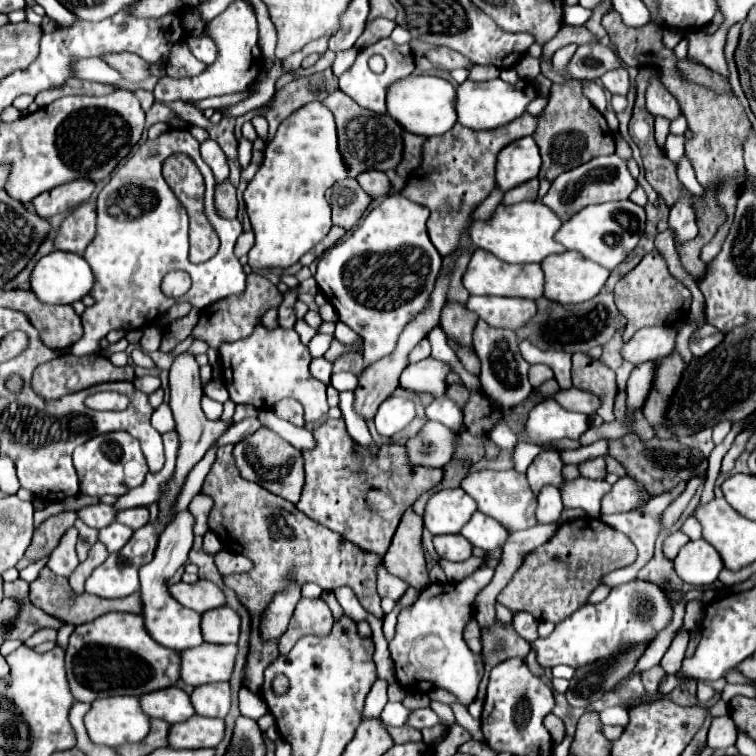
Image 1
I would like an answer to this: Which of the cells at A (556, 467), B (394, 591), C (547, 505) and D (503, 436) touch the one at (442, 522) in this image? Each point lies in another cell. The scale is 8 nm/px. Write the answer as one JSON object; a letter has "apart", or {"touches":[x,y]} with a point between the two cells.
{"A":"apart","B":"apart","C":"apart","D":"apart"}

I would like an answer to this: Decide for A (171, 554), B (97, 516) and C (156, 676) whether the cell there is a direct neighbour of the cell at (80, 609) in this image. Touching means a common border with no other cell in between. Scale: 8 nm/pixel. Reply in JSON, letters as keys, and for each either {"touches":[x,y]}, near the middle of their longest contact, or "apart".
{"A":{"touches":[141,601]},"B":"apart","C":{"touches":[107,613]}}

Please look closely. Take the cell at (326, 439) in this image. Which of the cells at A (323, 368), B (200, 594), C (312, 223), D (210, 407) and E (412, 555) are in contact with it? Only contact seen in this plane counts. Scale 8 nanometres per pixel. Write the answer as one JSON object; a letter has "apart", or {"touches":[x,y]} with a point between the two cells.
{"A":"apart","B":"apart","C":"apart","D":"apart","E":{"touches":[396,530]}}

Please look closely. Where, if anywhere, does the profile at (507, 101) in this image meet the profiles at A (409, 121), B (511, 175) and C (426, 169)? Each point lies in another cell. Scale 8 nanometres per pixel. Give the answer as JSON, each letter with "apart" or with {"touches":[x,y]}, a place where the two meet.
{"A":{"touches":[455,104]},"B":"apart","C":{"touches":[493,127]}}

